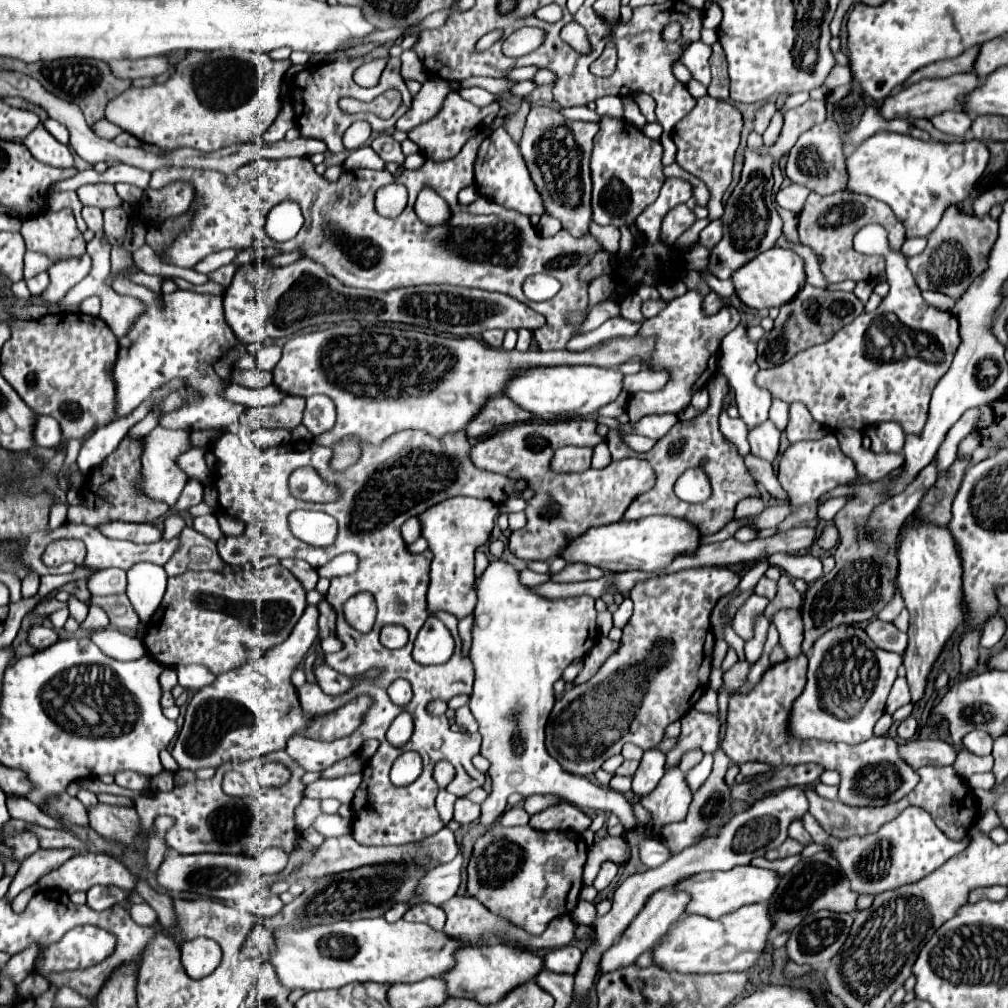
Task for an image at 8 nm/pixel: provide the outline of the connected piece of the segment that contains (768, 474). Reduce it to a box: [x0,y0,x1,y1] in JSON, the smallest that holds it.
[745,453,787,499]

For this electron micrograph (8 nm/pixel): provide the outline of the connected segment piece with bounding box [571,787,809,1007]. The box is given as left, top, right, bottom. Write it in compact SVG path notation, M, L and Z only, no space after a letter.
M787 787L787 789L781 789L777 793L771 793L769 797L753 803L747 811L735 815L721 829L721 833L717 833L715 837L707 837L693 847L683 849L681 853L673 855L671 861L665 861L661 867L647 869L643 873L635 873L635 875L627 877L615 889L613 907L607 915L597 917L593 903L579 901L577 907L571 911L571 917L573 919L585 919L585 923L595 925L595 939L587 947L587 951L583 953L583 961L579 963L579 975L573 975L575 977L575 989L573 989L575 1005L581 1005L581 1007L589 1005L589 993L591 993L591 987L593 987L593 981L597 975L597 965L599 965L603 951L629 927L629 923L639 915L639 911L645 907L647 899L653 893L657 893L659 889L667 889L667 887L675 885L685 875L695 875L701 871L729 871L737 865L747 865L753 857L765 855L769 849L777 849L787 839L787 827L791 825L791 821L803 819L803 815L807 813L807 807L809 807L809 801L807 801L803 789L799 789L799 787Z

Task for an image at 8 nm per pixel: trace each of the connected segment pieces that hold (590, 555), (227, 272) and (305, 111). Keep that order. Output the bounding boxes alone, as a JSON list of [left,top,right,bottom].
[[559,515,701,573],[209,265,233,287],[293,41,413,153]]

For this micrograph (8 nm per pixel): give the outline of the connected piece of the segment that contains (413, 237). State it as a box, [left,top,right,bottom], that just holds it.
[151,135,599,351]

